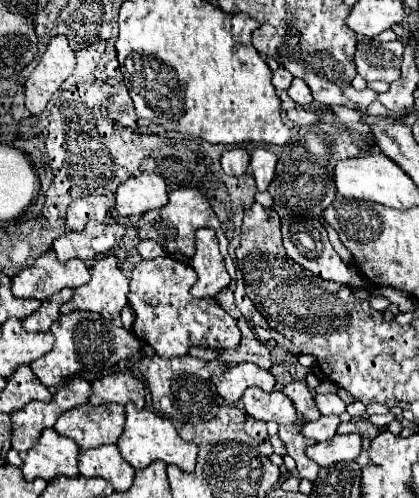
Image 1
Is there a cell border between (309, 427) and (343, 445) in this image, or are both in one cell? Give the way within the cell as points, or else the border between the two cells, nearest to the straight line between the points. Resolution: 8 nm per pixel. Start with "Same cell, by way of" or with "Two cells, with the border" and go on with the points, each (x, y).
Two cells, with the border (315, 443), (331, 440), (337, 434)

